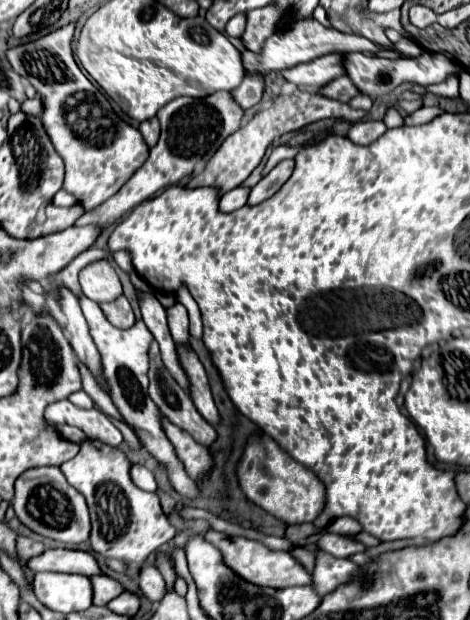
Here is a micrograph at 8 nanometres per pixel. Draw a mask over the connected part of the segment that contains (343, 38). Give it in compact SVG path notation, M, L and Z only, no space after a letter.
M300 18L292 30L278 30L276 34L272 34L262 50L255 54L247 49L242 52L242 64L248 74L260 74L260 76L266 76L270 72L280 72L280 70L288 70L296 64L302 64L302 62L310 62L318 56L324 56L324 54L332 54L332 52L382 52L382 50L394 50L394 46L390 48L384 48L380 44L374 44L370 42L368 38L364 36L356 36L356 34L344 34L344 32L338 32L334 28L324 28L316 18Z

